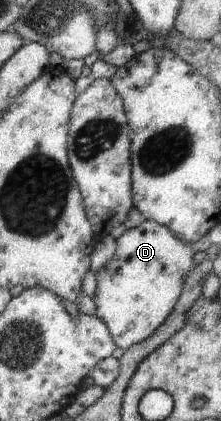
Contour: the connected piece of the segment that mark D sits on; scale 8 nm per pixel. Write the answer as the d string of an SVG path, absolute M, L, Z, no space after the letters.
M145 220L137 227L128 229L117 240L116 256L97 276L98 290L93 296L96 316L111 330L115 343L125 350L150 338L171 316L183 296L187 276L194 266L194 254L203 245L193 245L179 239L167 226Z

